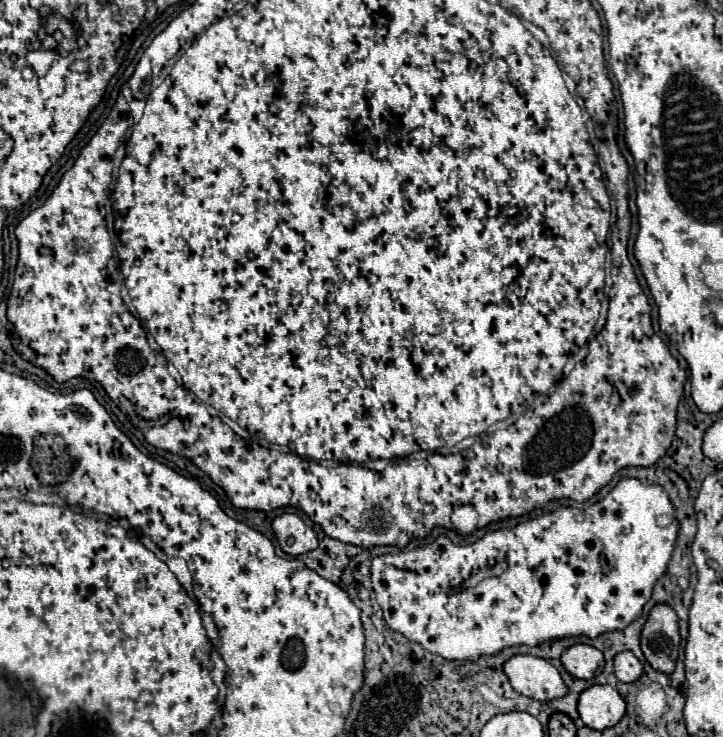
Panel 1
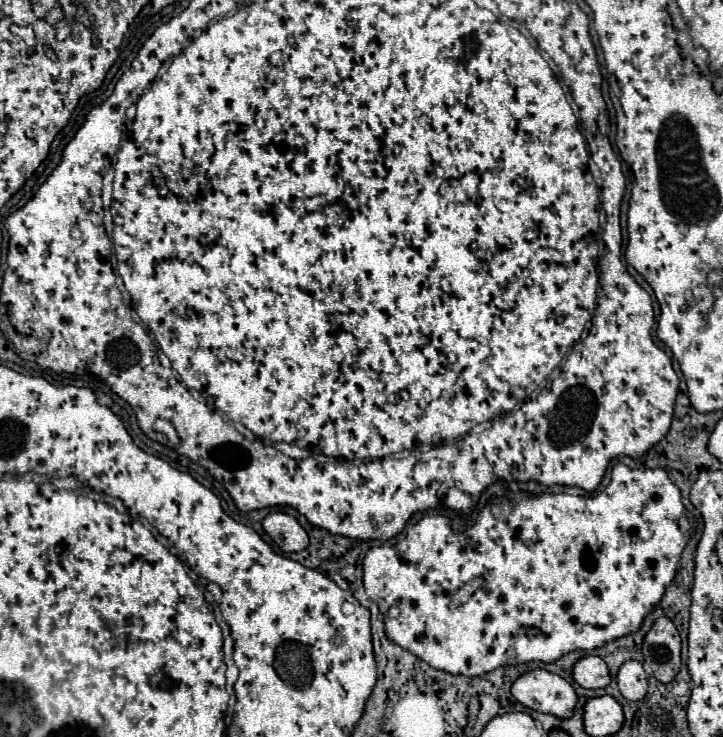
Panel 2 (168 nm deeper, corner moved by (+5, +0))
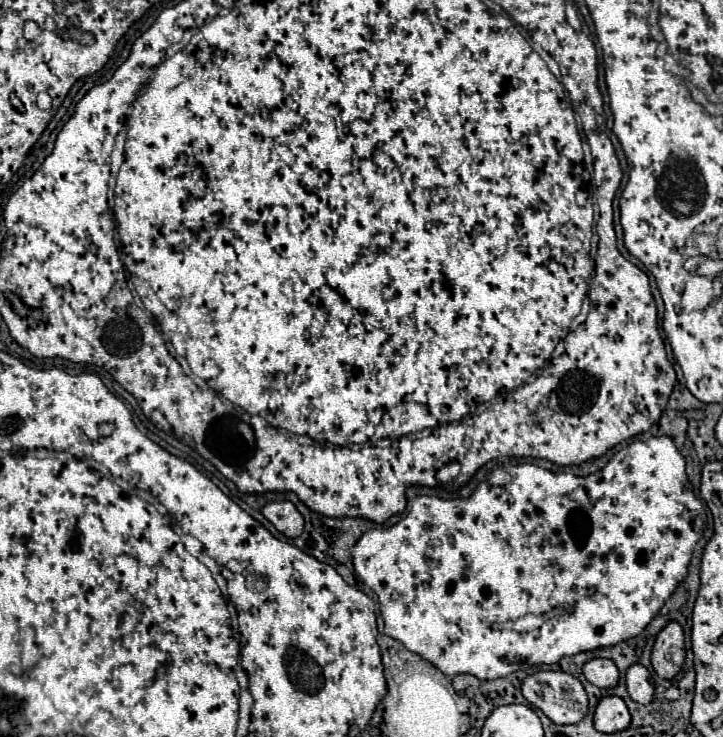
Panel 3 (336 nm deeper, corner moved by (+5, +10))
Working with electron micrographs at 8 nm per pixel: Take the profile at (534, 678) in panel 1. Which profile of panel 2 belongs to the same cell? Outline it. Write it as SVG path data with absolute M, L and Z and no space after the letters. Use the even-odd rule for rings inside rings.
M544 668L520 674L512 684L512 696L532 710L562 718L570 716L576 704L574 688L564 678Z

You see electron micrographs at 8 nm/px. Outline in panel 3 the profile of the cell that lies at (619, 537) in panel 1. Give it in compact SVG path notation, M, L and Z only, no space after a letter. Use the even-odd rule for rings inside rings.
M652 436L648 438L648 442L636 440L630 446L618 450L602 470L588 476L574 476L570 472L556 474L530 462L510 466L508 472L512 476L508 484L488 486L486 482L480 482L468 498L444 500L444 498L432 498L432 496L416 496L412 500L410 512L398 524L386 530L366 530L362 538L352 546L352 562L354 562L356 576L370 590L378 594L380 614L384 618L384 632L400 640L410 652L422 656L424 660L428 660L430 664L434 664L438 670L442 670L448 676L472 674L478 680L496 680L516 670L526 670L538 664L554 664L564 656L592 652L596 648L610 648L628 638L638 636L660 612L664 602L674 594L676 586L686 578L688 564L692 558L692 548L702 538L702 532L706 528L704 506L692 492L690 480L686 476L686 460L678 452L670 436ZM578 492L586 492L588 502L570 498L570 496L576 496ZM526 616L540 616L544 618L544 622L536 630L522 630L522 632L516 630L514 622Z

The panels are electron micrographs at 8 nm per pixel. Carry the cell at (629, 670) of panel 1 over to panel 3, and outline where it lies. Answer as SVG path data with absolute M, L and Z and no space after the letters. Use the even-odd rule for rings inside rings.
M634 664L628 668L626 688L628 688L630 698L638 704L648 704L654 698L654 684L650 680L650 672L640 664Z

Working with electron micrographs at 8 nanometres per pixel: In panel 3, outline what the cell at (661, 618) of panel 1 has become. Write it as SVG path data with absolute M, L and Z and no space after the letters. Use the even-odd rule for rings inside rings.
M668 622L652 650L652 666L664 680L672 680L684 664L684 632L678 622Z

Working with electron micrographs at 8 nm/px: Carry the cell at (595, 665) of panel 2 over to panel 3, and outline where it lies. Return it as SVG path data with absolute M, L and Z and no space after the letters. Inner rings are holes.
M594 658L594 660L586 662L582 674L586 676L588 682L592 682L598 688L614 688L620 678L616 664L612 660L604 660L604 658Z

